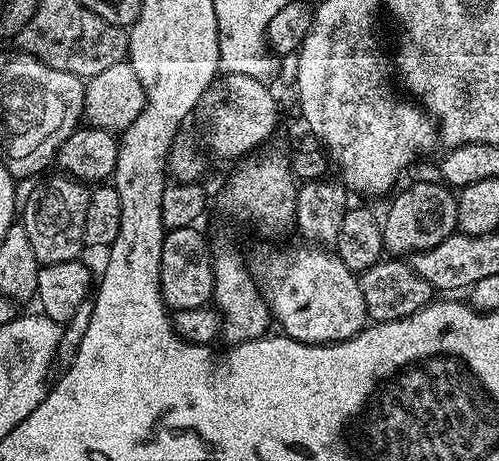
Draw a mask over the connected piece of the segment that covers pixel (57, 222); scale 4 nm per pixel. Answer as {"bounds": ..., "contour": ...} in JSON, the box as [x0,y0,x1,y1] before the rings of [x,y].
{"bounds":[19,175,90,266],"contour":[[[46,175],[40,181],[42,184],[30,194],[29,201],[26,204],[24,201],[23,211],[19,216],[20,223],[27,230],[27,238],[31,238],[37,263],[42,266],[71,262],[78,259],[82,255],[80,252],[87,248],[83,238],[83,222],[87,222],[90,189],[71,176],[56,175]]]}

